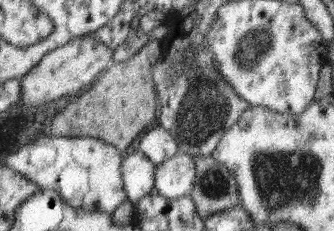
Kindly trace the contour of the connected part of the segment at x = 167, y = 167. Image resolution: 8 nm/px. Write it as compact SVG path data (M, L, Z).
M188 153L172 156L154 170L154 188L163 197L178 199L191 194L196 180L194 158Z

